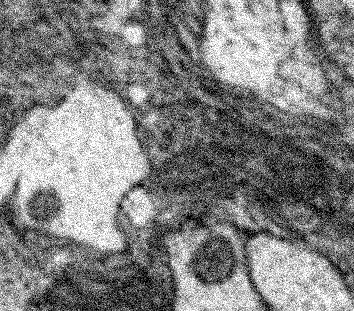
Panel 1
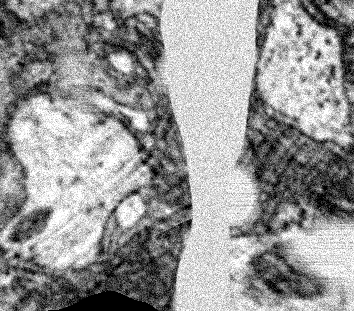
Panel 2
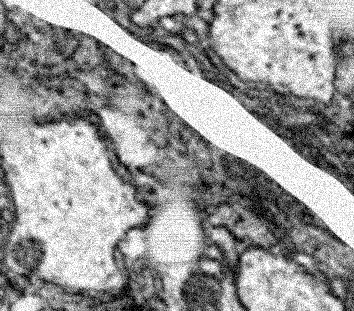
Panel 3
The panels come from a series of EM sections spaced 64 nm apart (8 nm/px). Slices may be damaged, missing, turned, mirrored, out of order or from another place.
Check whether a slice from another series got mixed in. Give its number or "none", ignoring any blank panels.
none

